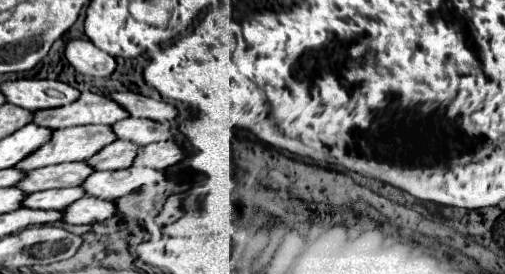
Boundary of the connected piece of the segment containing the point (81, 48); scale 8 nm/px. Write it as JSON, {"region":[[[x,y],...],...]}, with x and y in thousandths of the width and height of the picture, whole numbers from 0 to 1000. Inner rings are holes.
{"region":[[[143,142],[131,164],[131,215],[154,266],[178,281],[210,281],[230,252],[226,208],[198,186],[182,150],[170,142]]]}

